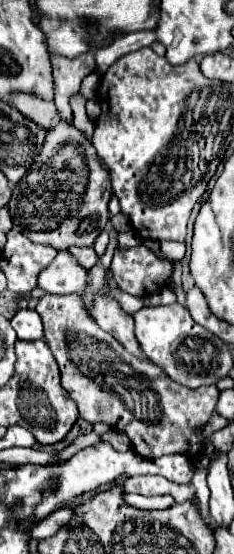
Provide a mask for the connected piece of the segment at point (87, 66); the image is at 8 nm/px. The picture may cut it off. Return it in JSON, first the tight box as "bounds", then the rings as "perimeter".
{"bounds":[52,51,96,121],"perimeter":[[[88,51],[76,59],[66,57],[52,57],[52,73],[56,81],[56,95],[54,105],[58,109],[58,119],[72,121],[72,109],[70,109],[70,97],[78,93],[80,83],[86,75],[90,75],[96,69],[94,51]]]}

